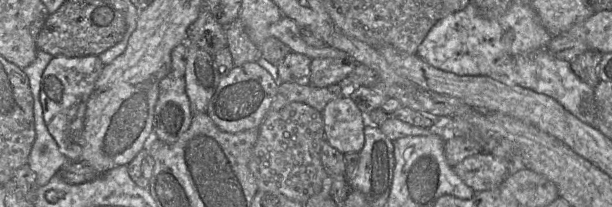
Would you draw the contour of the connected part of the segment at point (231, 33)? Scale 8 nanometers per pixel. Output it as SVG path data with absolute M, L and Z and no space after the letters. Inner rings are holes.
M238 18L226 27L226 37L234 66L257 62L262 57L260 48L250 40Z

